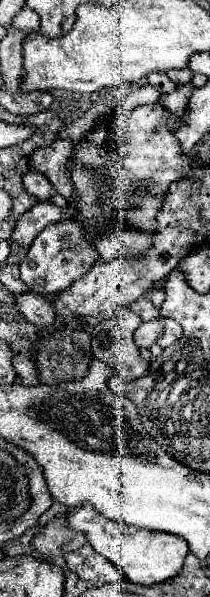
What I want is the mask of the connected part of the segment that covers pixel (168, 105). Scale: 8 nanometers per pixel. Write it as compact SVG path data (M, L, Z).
M189 83L189 85L183 85L183 87L177 87L173 93L161 95L161 97L157 99L157 103L161 103L165 109L169 109L169 111L175 113L175 115L181 115L181 113L185 113L187 97L189 97L191 89L193 89L191 83Z

